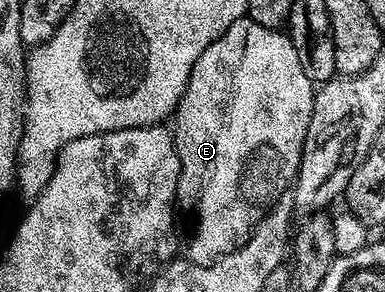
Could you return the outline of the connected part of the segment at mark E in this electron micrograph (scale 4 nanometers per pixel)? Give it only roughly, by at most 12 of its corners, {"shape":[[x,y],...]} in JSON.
{"shape":[[235,20],[171,125],[188,261],[245,245],[292,187],[315,84]]}

